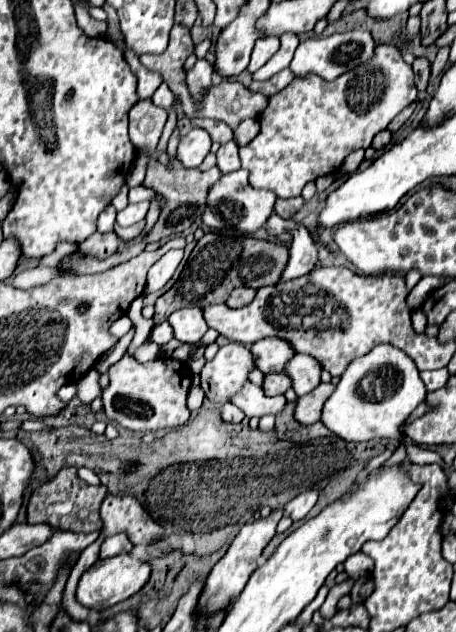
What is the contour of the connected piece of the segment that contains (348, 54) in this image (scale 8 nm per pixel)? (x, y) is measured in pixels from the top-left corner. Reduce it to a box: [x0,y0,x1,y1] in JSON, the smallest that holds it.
[290,29,376,79]

